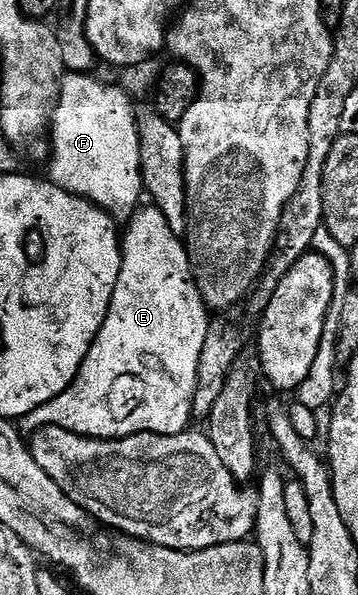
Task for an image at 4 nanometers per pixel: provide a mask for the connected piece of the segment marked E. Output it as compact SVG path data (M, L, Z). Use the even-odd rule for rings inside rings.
M142 205L124 227L119 280L103 328L99 328L77 379L58 398L52 398L38 410L30 412L27 422L33 428L58 426L85 438L182 433L188 427L185 425L191 422L199 356L203 356L203 340L207 340L210 321L210 311L191 281L186 243L177 239L168 216L159 207Z

